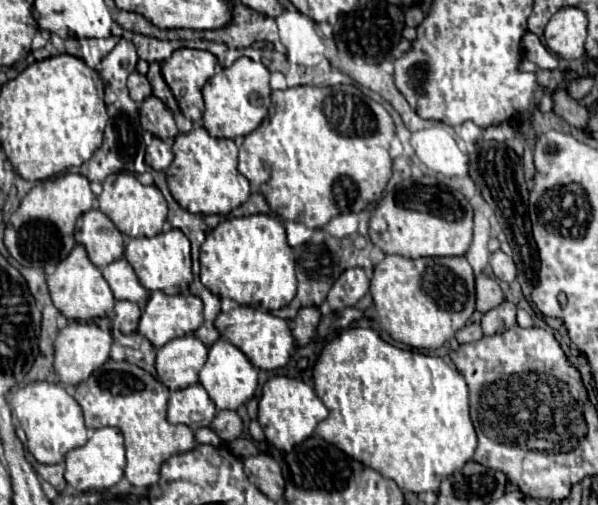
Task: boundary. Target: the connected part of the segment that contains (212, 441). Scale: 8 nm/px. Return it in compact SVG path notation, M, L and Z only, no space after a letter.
M209 427L197 429L197 431L195 431L195 441L197 441L197 443L209 443L209 445L215 445L215 447L221 445L221 439L219 439Z

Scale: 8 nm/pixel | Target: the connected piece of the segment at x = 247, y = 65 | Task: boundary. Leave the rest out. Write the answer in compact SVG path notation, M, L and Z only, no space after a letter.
M249 57L237 59L231 67L215 73L203 87L205 111L203 111L203 127L211 137L245 137L259 127L269 109L269 69L263 63L255 63Z

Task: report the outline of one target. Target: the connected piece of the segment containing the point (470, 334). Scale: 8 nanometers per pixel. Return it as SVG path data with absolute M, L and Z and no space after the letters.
M471 323L471 325L463 327L463 329L457 333L457 341L459 341L459 343L471 343L471 341L479 341L481 337L483 337L481 323Z

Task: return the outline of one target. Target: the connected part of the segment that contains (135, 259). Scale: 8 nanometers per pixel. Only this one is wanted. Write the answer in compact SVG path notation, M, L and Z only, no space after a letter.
M171 229L167 233L159 233L149 239L147 237L129 239L125 247L125 259L133 265L139 277L139 283L149 291L163 291L167 295L179 295L179 293L187 293L193 281L189 239L179 229Z

